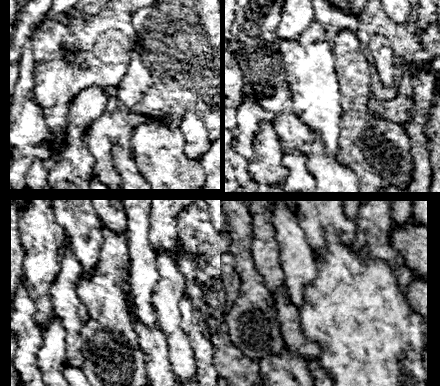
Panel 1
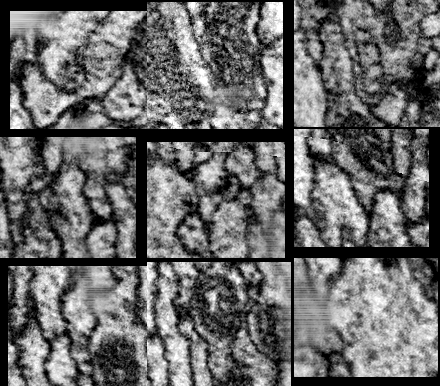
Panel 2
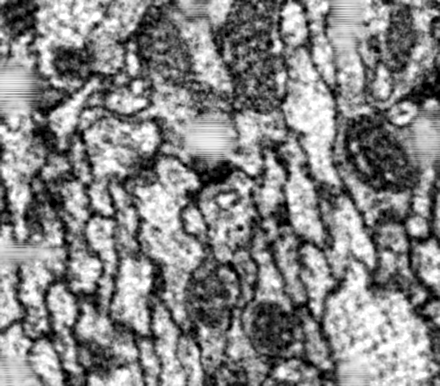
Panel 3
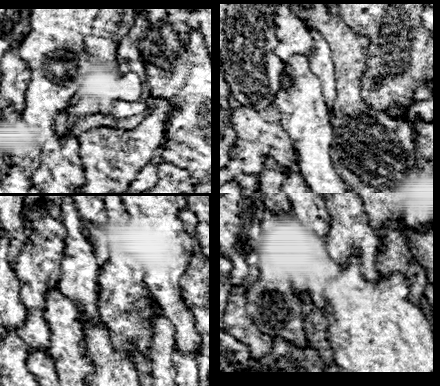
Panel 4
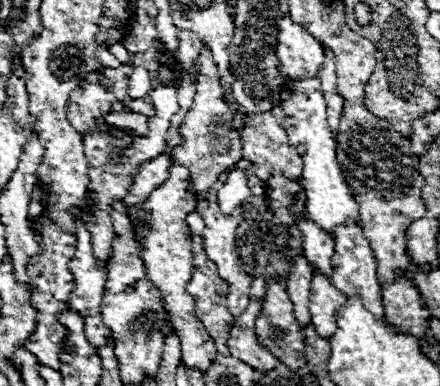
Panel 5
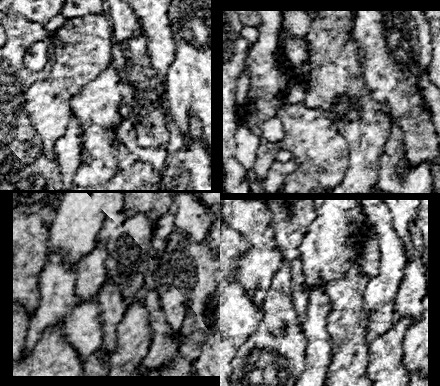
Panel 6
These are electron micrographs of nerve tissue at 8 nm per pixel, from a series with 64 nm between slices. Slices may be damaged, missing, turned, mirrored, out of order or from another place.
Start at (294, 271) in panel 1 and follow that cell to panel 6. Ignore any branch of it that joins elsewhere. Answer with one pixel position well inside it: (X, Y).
(82, 324)

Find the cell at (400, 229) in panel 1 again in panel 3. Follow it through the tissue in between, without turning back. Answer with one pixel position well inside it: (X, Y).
(431, 264)

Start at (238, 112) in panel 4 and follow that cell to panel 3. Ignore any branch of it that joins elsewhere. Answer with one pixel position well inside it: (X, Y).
(245, 152)

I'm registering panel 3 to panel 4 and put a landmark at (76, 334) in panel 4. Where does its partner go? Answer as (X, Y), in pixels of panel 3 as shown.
(82, 337)

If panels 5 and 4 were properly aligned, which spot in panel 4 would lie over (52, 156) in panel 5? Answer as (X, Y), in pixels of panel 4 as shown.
(47, 160)

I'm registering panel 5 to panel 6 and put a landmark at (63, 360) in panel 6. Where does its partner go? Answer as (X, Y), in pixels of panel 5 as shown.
(351, 347)

